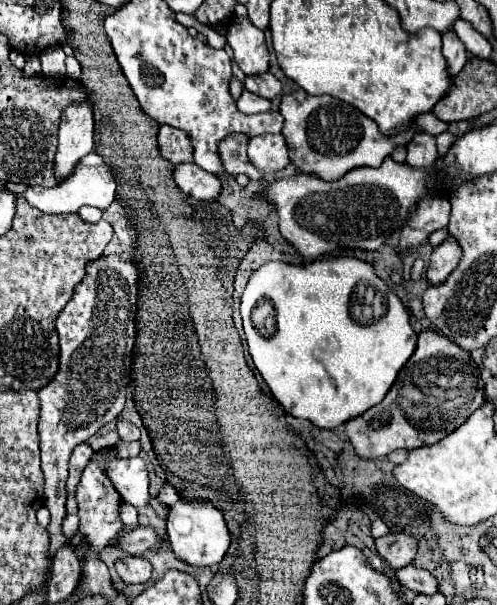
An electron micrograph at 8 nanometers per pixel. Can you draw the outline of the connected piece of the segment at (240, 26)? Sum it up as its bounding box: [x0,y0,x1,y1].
[227,17,269,75]

